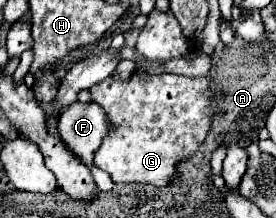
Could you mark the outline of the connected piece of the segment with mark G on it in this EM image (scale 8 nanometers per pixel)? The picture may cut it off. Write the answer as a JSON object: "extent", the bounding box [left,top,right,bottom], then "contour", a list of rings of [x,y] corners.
{"extent":[91,75,215,187],"contour":[[[153,75],[145,79],[129,77],[125,81],[105,79],[91,89],[91,99],[99,103],[109,115],[115,131],[105,137],[103,145],[95,153],[95,165],[111,175],[115,183],[151,183],[163,187],[171,183],[175,173],[175,163],[183,157],[189,157],[205,139],[211,123],[211,115],[215,109],[215,99],[209,91],[209,75],[207,77],[185,77],[185,75]]]}

